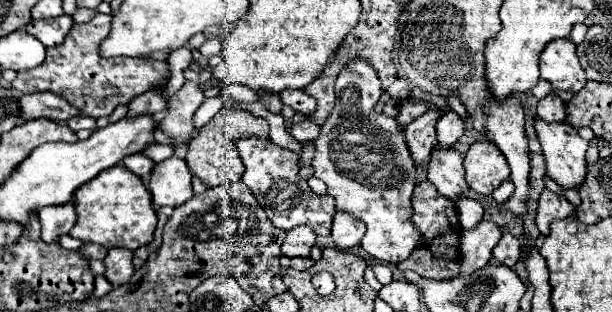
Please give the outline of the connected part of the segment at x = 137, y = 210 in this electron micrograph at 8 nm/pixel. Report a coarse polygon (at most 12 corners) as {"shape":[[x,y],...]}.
{"shape":[[116,165],[74,195],[70,235],[106,249],[154,239],[140,177]]}

